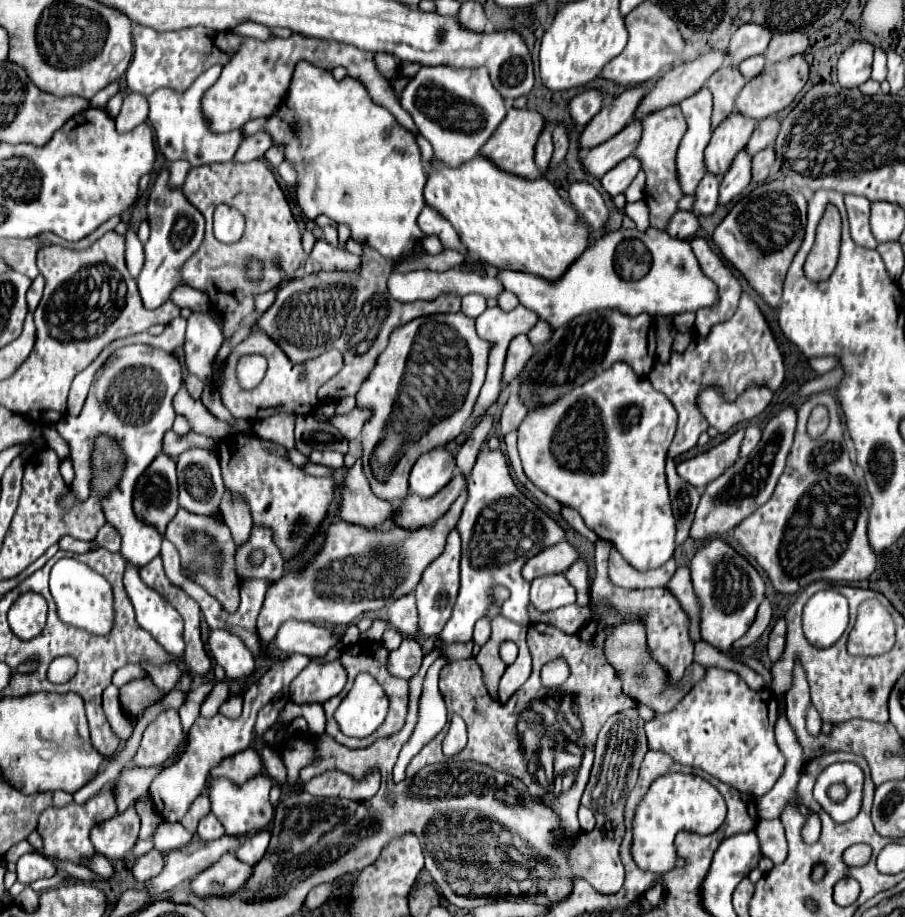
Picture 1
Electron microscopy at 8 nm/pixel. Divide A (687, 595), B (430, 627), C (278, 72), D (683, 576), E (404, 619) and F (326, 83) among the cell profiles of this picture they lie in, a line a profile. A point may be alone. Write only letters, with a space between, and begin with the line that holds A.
A D
B
C
E
F

